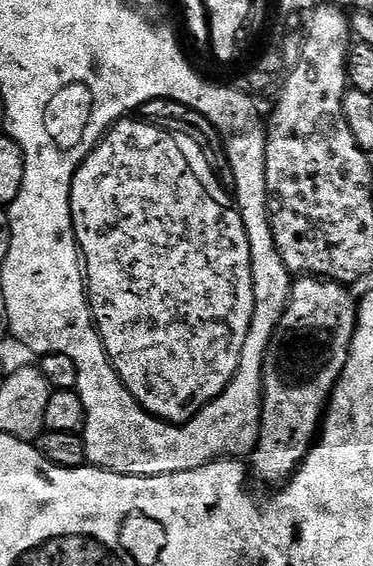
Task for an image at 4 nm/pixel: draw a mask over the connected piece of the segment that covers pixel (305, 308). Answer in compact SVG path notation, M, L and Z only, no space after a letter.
M303 275L298 278L291 286L291 297L287 301L287 310L285 315L281 315L281 319L277 323L277 327L273 331L273 339L269 343L269 351L265 351L265 367L263 368L263 410L261 411L261 423L259 424L259 438L253 450L253 458L255 457L255 473L263 481L279 481L278 483L286 483L298 471L301 464L311 452L311 446L315 444L320 428L323 423L323 415L325 406L331 399L331 392L335 389L337 379L341 375L341 371L347 362L349 355L349 347L351 340L355 334L355 314L357 312L357 301L353 296L352 290L346 285L341 285L337 281L329 281L321 277L313 277Z

